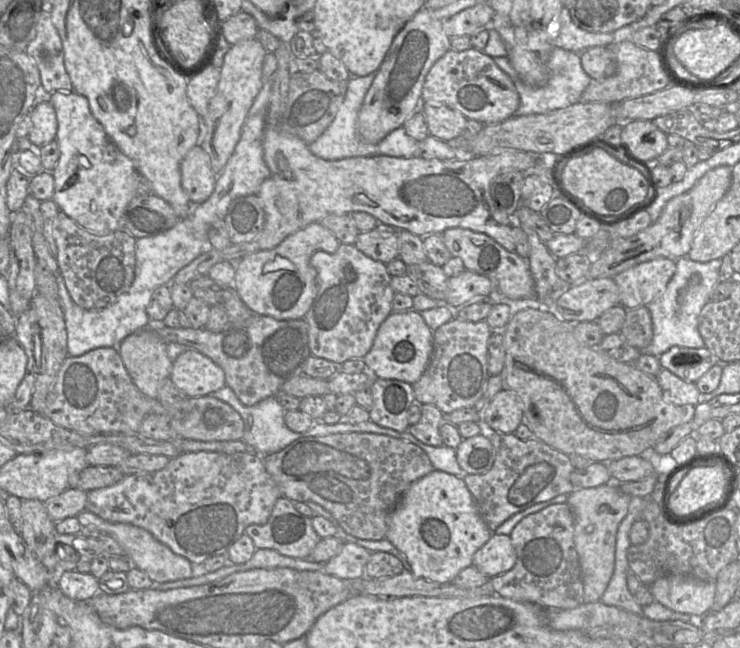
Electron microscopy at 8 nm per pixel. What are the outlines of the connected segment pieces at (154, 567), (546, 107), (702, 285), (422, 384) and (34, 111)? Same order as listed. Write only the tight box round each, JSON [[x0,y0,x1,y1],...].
[[76,510,193,583],[493,47,592,115],[640,256,721,357],[413,318,492,416],[27,95,58,147]]

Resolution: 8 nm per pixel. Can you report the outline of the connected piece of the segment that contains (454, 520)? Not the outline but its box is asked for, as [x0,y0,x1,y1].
[386,470,492,583]

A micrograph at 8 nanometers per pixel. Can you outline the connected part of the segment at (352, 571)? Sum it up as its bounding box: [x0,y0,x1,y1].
[322,543,371,580]

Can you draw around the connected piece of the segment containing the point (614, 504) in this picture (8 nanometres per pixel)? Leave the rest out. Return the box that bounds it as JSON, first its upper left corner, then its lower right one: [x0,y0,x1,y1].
[567,483,631,602]

